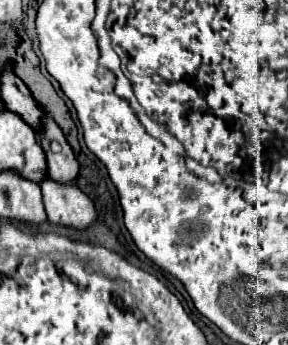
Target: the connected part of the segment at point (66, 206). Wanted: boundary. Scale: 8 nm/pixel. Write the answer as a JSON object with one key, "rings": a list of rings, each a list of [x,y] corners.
{"rings":[[[52,179],[42,181],[42,197],[48,219],[62,227],[86,231],[96,221],[94,203],[74,185],[60,185]]]}

